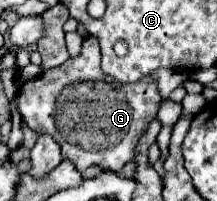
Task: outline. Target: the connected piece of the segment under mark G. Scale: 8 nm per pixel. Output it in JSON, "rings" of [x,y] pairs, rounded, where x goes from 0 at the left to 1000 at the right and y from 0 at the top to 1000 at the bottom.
{"rings":[[[406,184],[378,224],[378,254],[350,294],[313,294],[276,333],[203,353],[138,413],[111,413],[83,473],[83,542],[101,562],[111,612],[166,662],[230,662],[286,731],[286,781],[332,801],[369,861],[424,821],[461,821],[479,841],[562,841],[599,791],[627,711],[673,662],[682,622],[719,582],[719,552],[747,512],[747,473],[728,453],[719,383],[673,373],[618,433],[544,433],[525,453],[525,413],[488,393],[461,353],[461,234],[442,184]]]}

